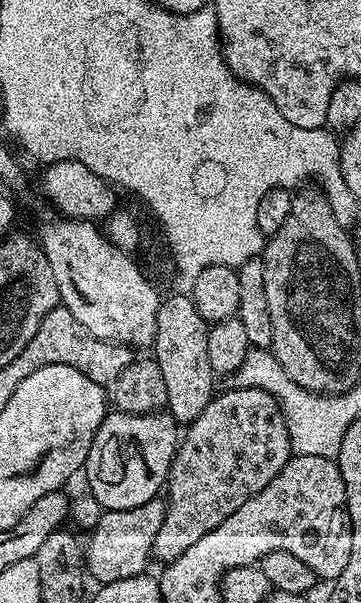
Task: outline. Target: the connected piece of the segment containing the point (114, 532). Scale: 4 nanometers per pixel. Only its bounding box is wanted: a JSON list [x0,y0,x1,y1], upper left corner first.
[84,496,166,584]

